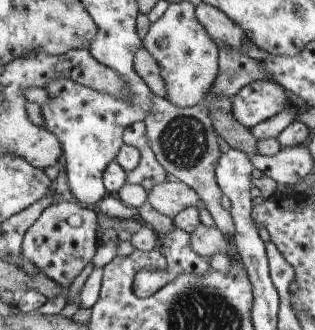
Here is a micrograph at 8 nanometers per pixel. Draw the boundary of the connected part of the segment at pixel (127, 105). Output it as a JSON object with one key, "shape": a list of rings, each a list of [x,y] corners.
{"shape":[[[57,78],[46,88],[50,93],[50,101],[40,105],[44,117],[42,129],[50,131],[60,141],[66,157],[66,175],[70,191],[81,203],[96,203],[106,197],[103,185],[104,169],[118,156],[124,145],[123,132],[130,124],[142,122],[152,107],[154,94],[146,83],[138,85],[138,95],[132,99],[118,99],[112,94],[99,92],[76,84],[69,78]]]}

